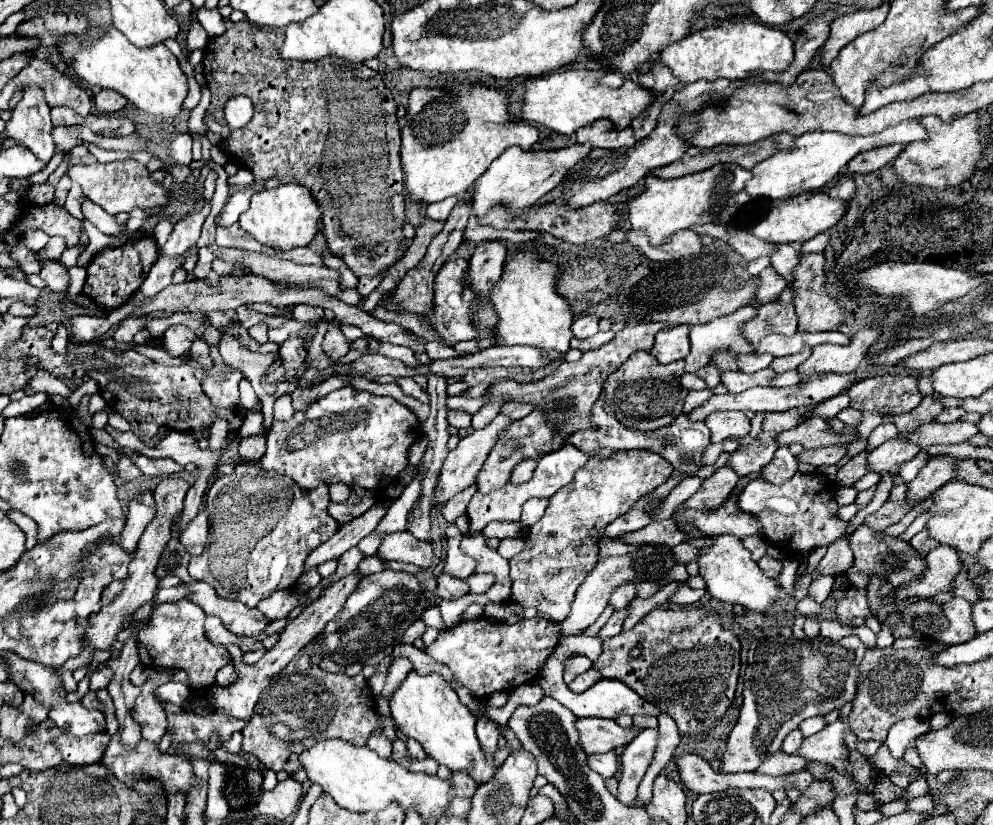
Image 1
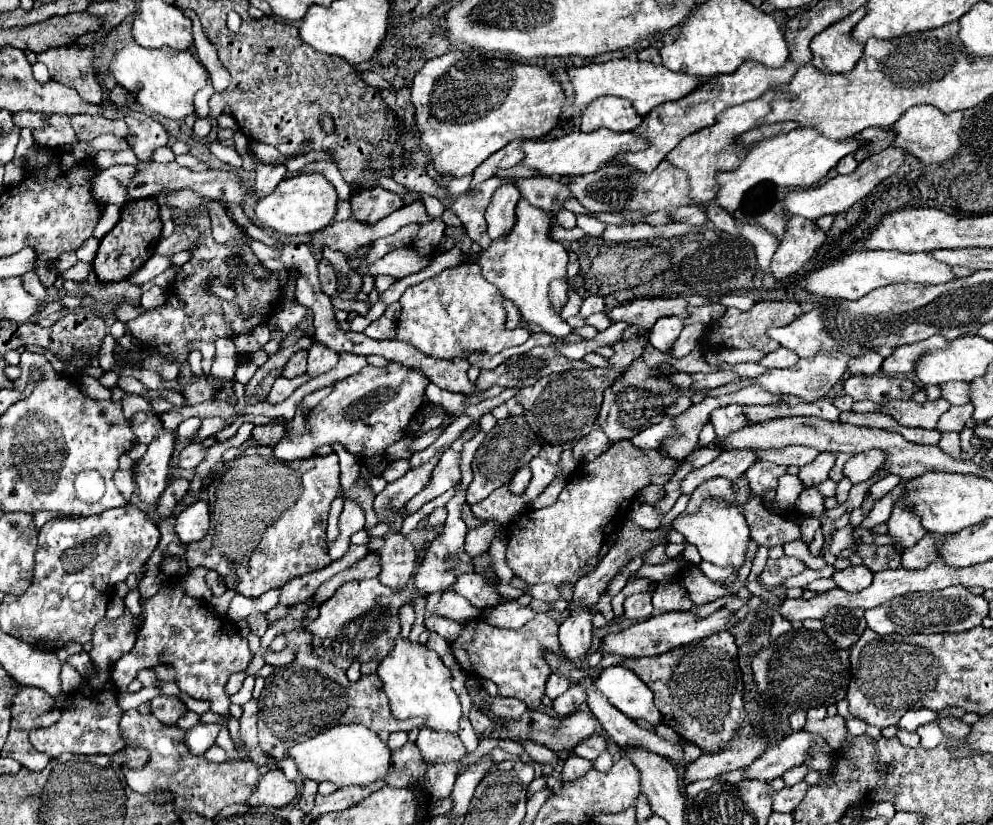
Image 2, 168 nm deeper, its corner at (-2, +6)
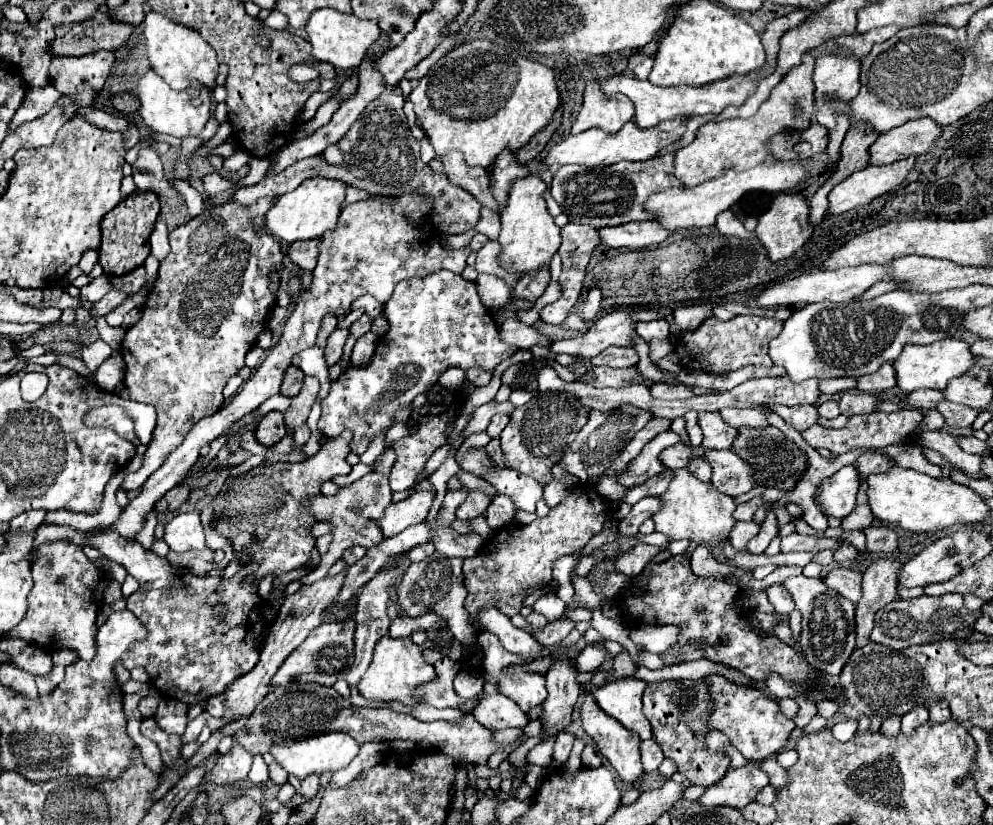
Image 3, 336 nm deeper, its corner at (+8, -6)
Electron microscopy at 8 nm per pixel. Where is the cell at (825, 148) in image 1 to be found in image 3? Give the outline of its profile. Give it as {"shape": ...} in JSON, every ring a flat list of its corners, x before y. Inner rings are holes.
{"shape":[[767,160,767,162,763,162,751,170,745,170,745,172,727,170,725,176,721,176,717,180,709,180,709,182,693,186,693,188,673,188,673,190,663,190,663,192,651,194,645,202,645,210,649,214,655,214,653,220,669,232,713,226,717,214,731,208,743,194,753,192,753,190,759,190,759,192,791,192,807,176,809,176,809,172,795,160,775,162,775,164,771,160]]}

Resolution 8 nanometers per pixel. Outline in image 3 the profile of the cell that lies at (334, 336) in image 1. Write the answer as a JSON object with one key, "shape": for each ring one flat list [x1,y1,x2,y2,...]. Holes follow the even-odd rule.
{"shape":[[307,376,301,392,291,400,289,412,285,412,285,426,289,430,295,430,307,422,307,416,311,412,311,406,315,404,317,392,319,392,319,380,313,376]]}

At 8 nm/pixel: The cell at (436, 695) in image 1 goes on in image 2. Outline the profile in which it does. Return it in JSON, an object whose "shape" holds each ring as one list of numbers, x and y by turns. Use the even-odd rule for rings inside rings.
{"shape":[[397,638,393,650,379,664,377,676,383,680,383,692,389,698,389,708,395,718,407,720,421,716,425,718,423,726,429,730,449,732,449,734,459,732,459,720,463,712,459,696,451,686,453,676,433,650,427,650,419,642]]}

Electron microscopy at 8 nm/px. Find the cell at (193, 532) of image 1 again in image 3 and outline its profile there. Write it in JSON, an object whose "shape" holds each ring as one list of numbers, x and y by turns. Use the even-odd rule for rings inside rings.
{"shape":[[185,512,175,516,165,526,163,538,173,552,187,552,187,550,203,550,205,548,205,534,199,520,199,512]]}

